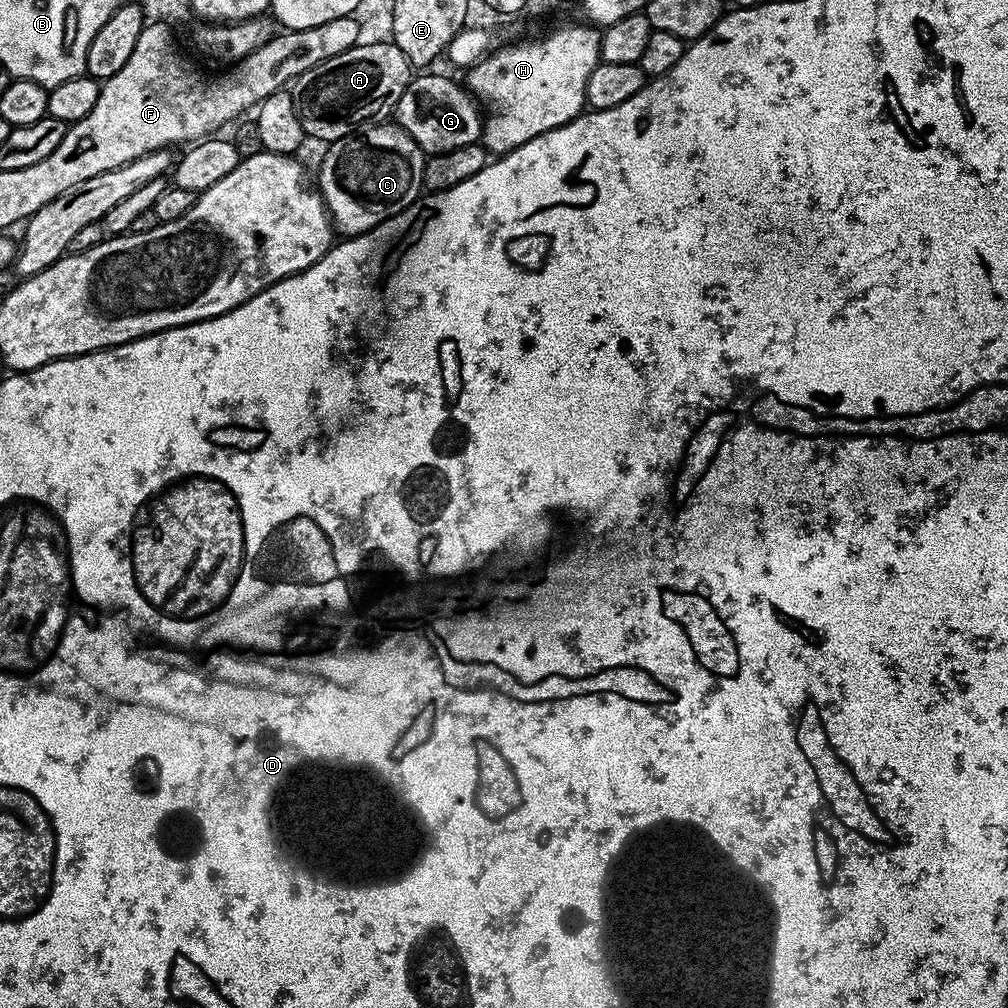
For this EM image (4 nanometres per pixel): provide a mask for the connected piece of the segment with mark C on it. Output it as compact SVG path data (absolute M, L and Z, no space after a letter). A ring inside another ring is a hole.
M370 124L341 140L331 141L325 148L328 149L320 164L318 191L328 208L335 231L341 237L361 236L420 199L424 188L426 153L399 124Z

